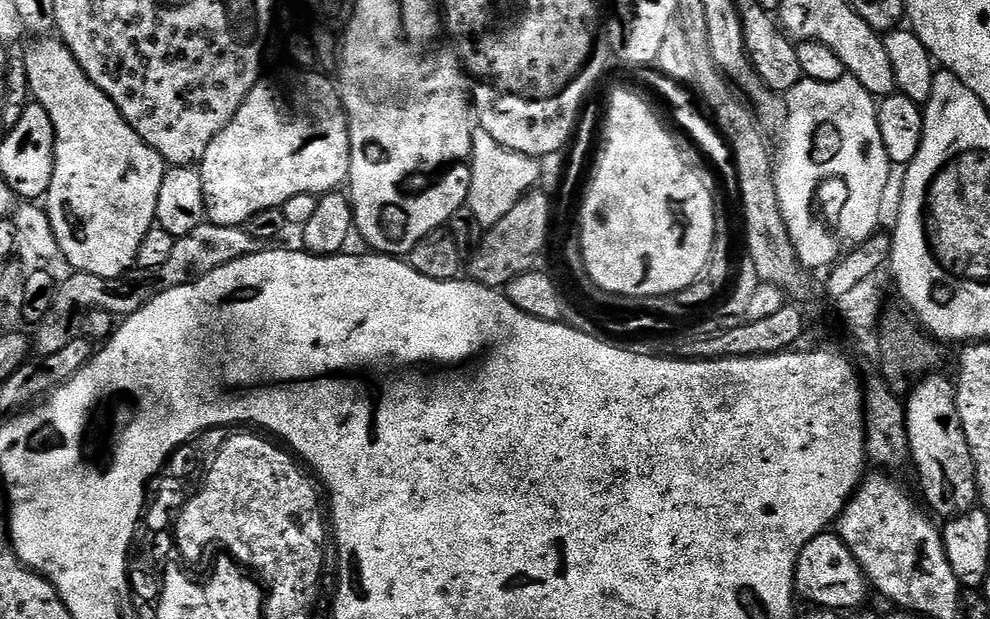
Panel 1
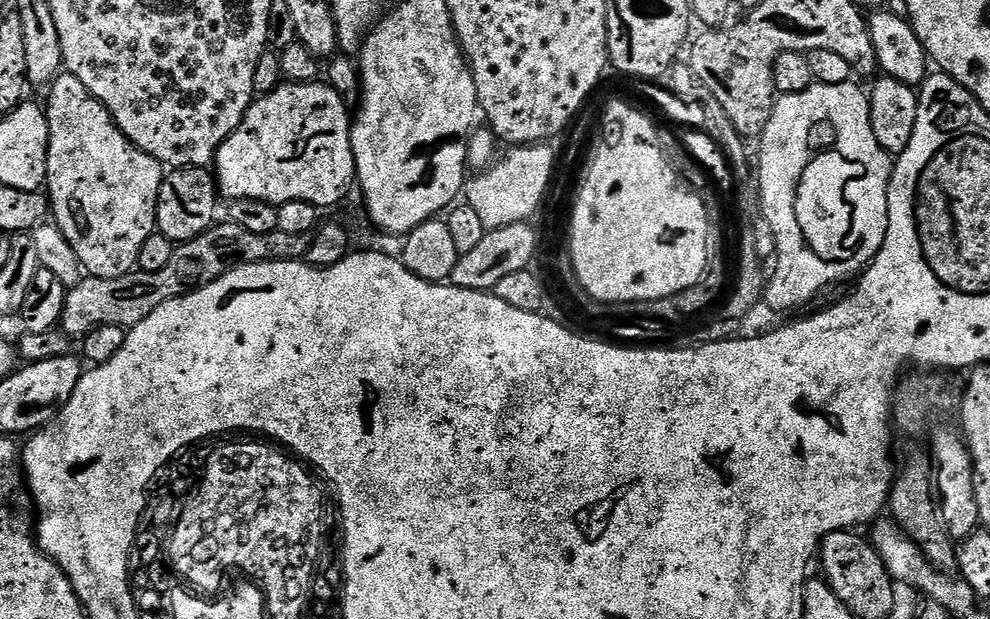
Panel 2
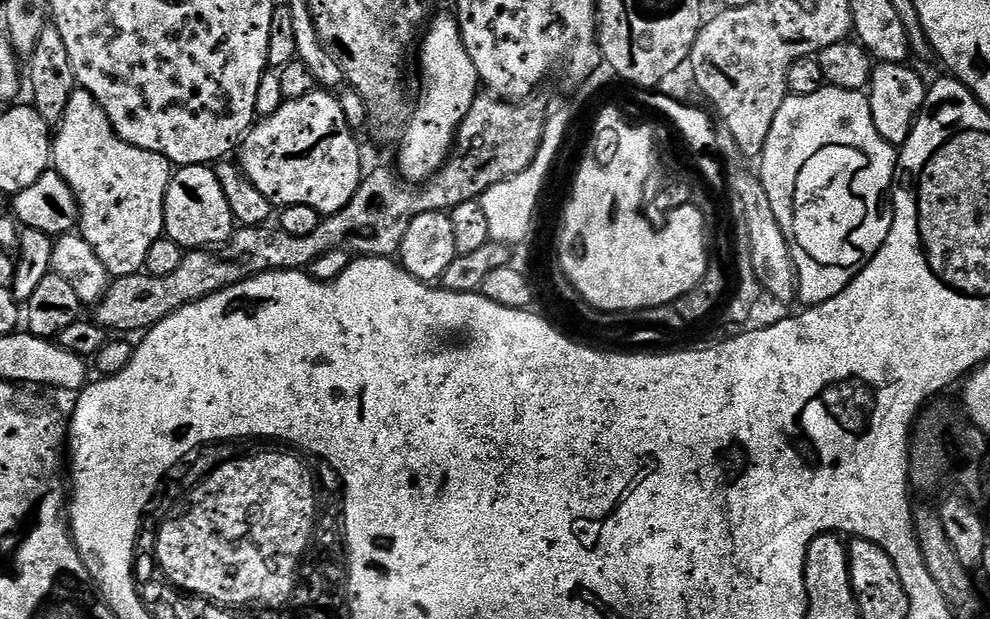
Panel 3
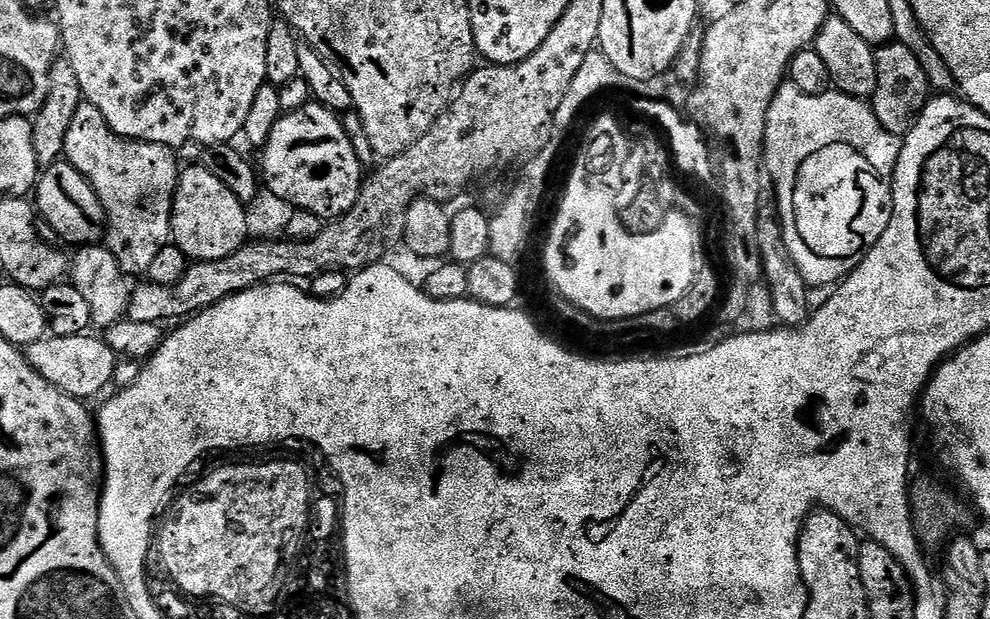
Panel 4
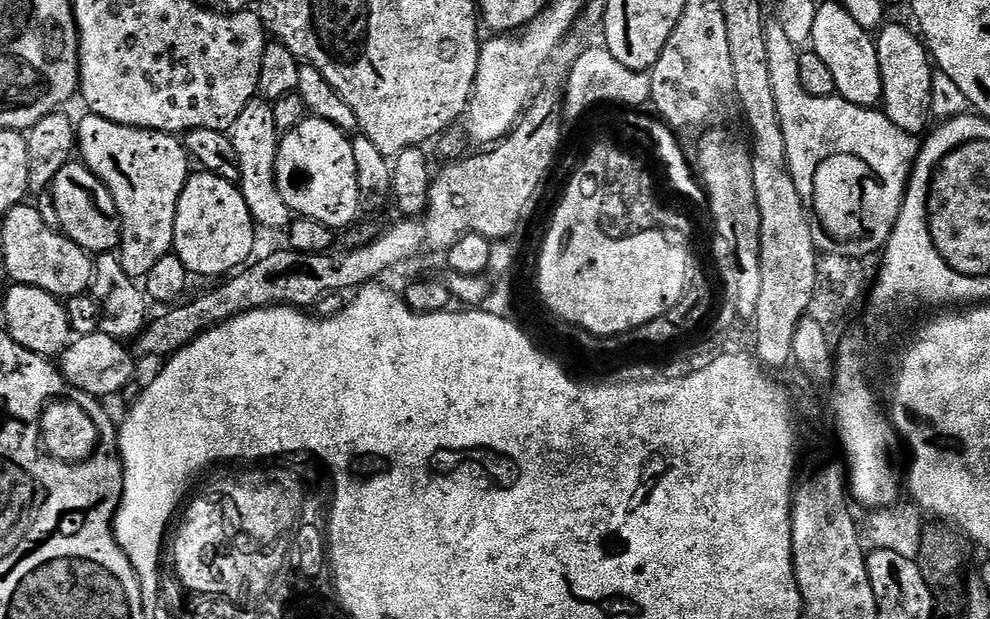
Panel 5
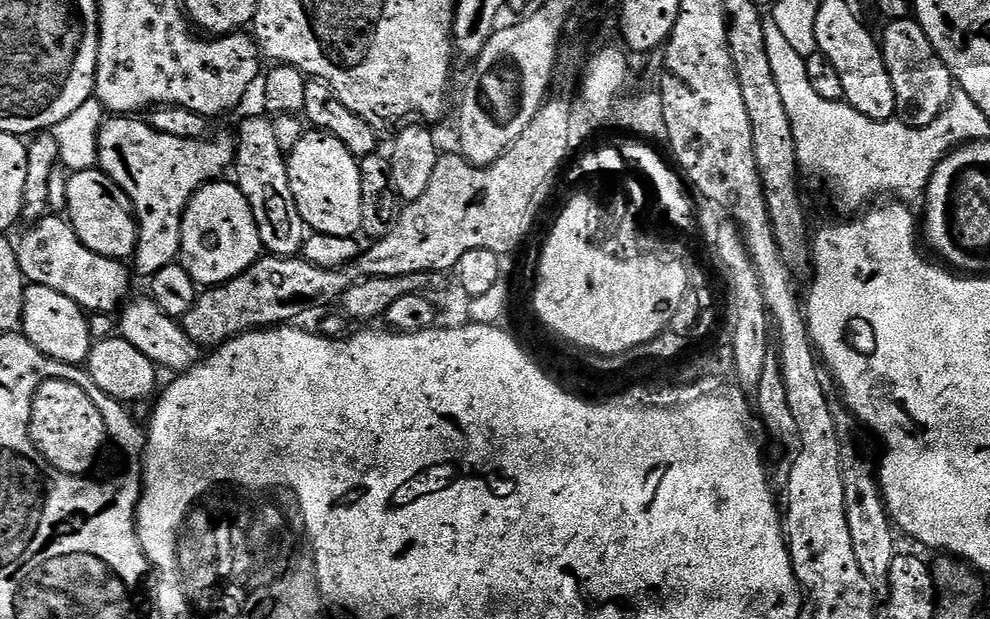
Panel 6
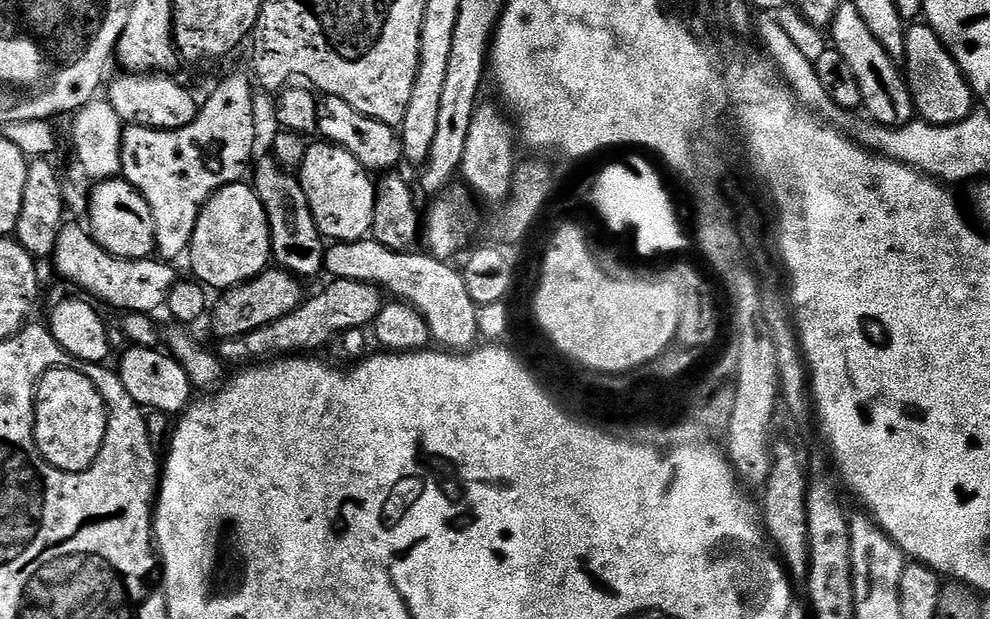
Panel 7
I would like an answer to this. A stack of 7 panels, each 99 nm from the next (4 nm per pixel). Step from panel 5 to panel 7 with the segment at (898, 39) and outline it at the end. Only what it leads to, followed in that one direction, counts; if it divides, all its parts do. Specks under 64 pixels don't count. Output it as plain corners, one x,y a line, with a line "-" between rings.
912,22
904,29
902,75
912,95
915,115
928,124
962,122
974,110
974,93
963,70
927,22

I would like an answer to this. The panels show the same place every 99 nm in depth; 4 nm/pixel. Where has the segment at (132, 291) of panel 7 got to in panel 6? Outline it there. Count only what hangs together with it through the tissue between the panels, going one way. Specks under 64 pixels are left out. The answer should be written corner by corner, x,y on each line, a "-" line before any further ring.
47,214
28,229
29,232
21,238
20,244
18,240
16,248
18,266
28,284
50,286
50,290
66,294
66,298
70,298
88,314
112,312
129,299
128,272
124,269
125,265
119,260
94,254
94,250
90,250
80,241
78,234
63,215

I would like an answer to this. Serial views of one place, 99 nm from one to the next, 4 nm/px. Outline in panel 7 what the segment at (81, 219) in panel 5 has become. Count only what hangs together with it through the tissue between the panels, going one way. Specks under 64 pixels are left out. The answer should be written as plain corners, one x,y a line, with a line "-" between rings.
123,178
99,181
94,188
96,189
88,200
88,221
86,221
92,239
98,241
110,254
123,260
149,259
155,253
156,239
154,238
154,218
150,214
150,206
146,198
142,198
140,191
130,187
127,180

